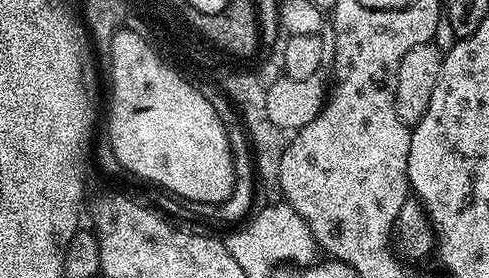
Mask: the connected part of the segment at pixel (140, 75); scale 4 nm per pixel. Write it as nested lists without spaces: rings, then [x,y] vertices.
[[[127,26],[119,29],[112,38],[108,64],[110,80],[114,89],[110,92],[110,130],[108,137],[112,150],[122,163],[123,169],[142,180],[151,180],[178,196],[183,196],[191,205],[196,202],[219,204],[232,194],[234,189],[233,154],[230,152],[226,126],[217,116],[212,103],[205,98],[202,88],[193,88],[174,68],[169,68],[149,42]]]

